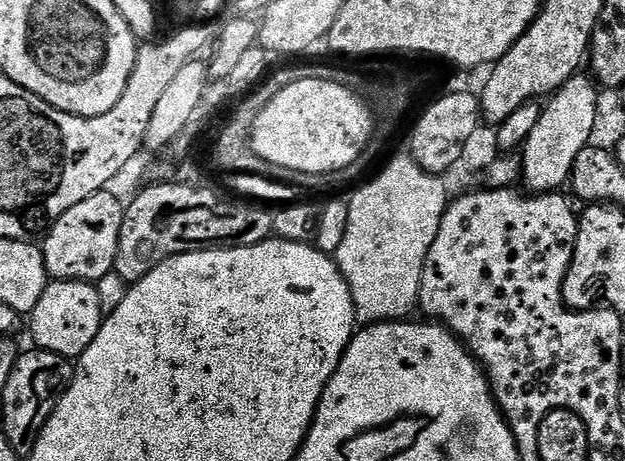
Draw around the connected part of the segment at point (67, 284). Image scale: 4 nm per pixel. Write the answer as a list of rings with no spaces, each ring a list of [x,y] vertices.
[[[56,280],[48,283],[41,294],[41,302],[29,314],[31,336],[44,352],[78,358],[97,338],[105,313],[95,284],[85,280]]]

